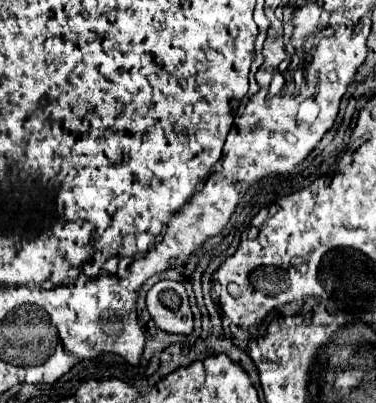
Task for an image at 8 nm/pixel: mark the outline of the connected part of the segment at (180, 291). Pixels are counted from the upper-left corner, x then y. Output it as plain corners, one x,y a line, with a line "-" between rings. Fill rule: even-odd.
159,280
147,292
147,310
155,324
171,334
191,334
193,314
185,286
173,280

